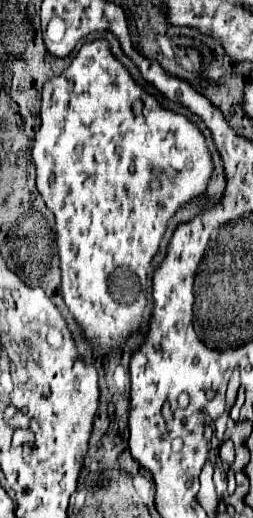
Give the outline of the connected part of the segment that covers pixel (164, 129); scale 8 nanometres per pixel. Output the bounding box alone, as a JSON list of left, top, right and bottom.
[34,41,212,353]

